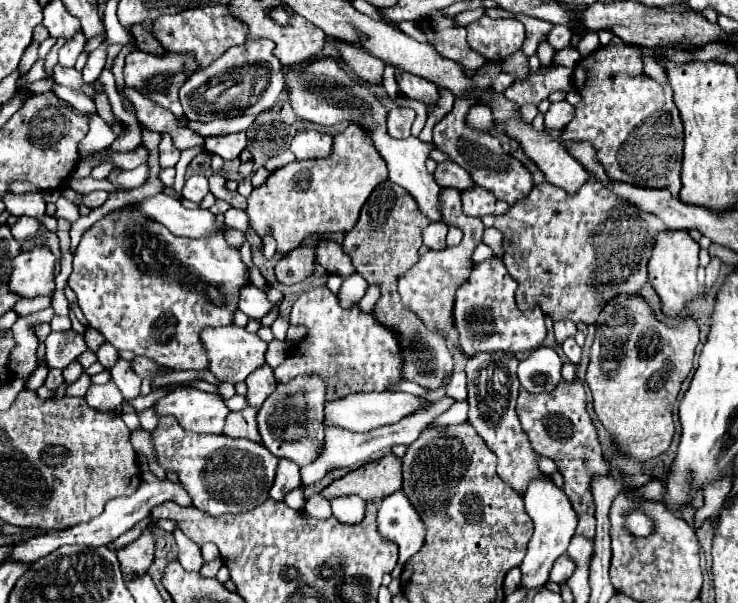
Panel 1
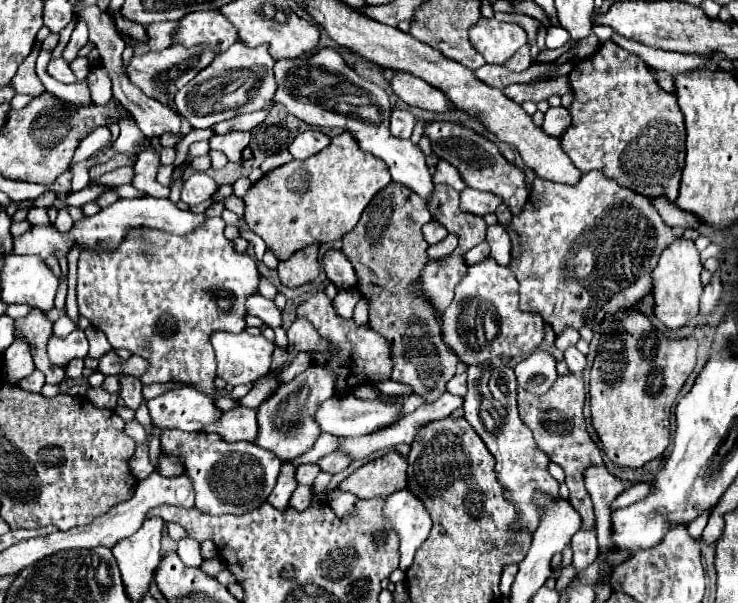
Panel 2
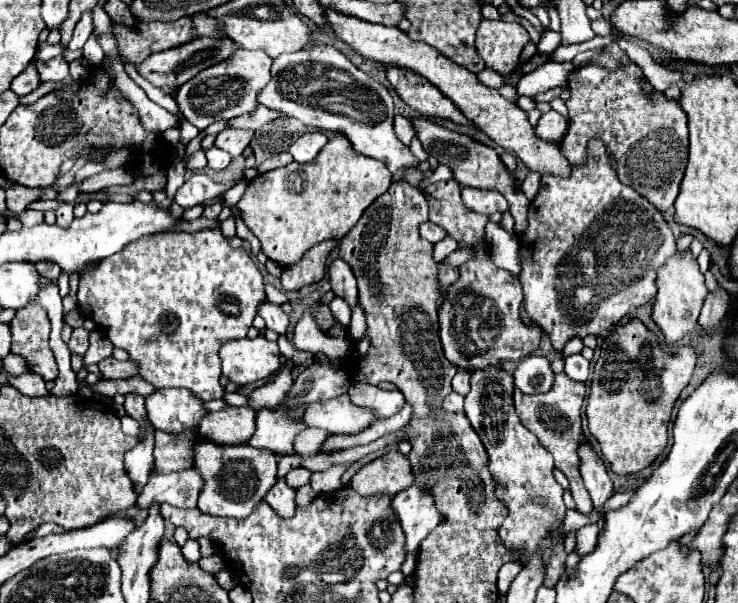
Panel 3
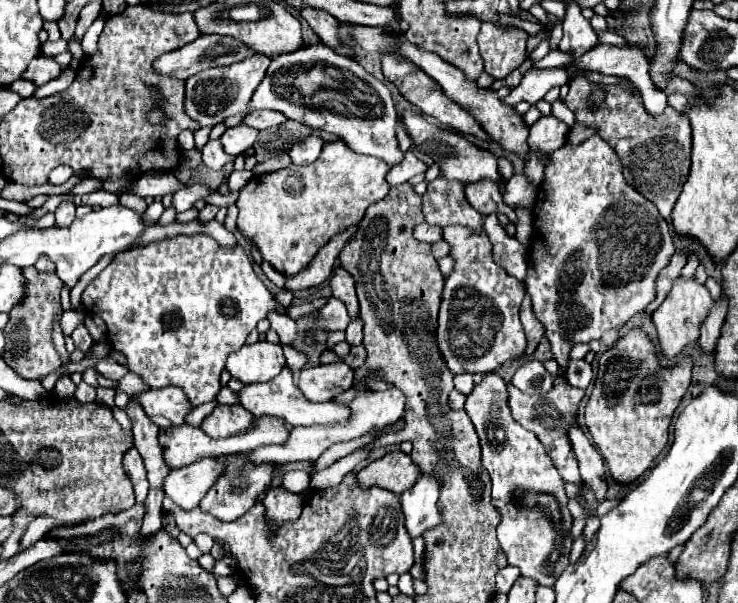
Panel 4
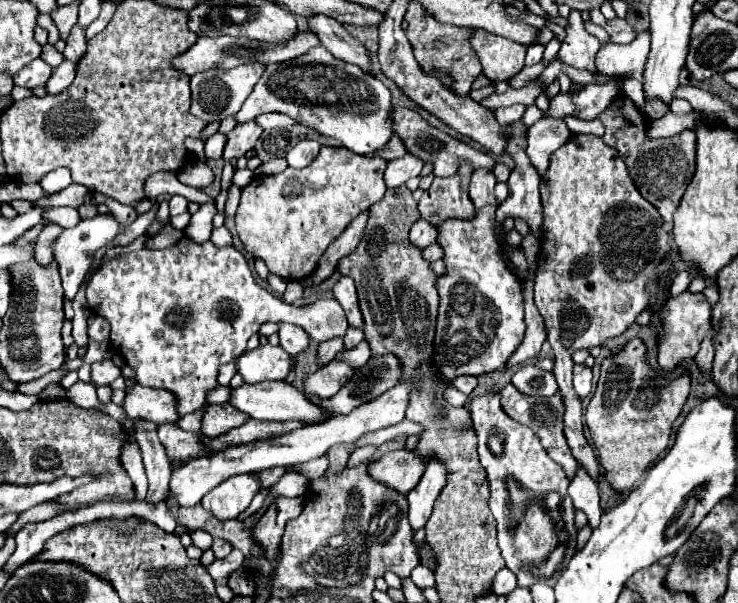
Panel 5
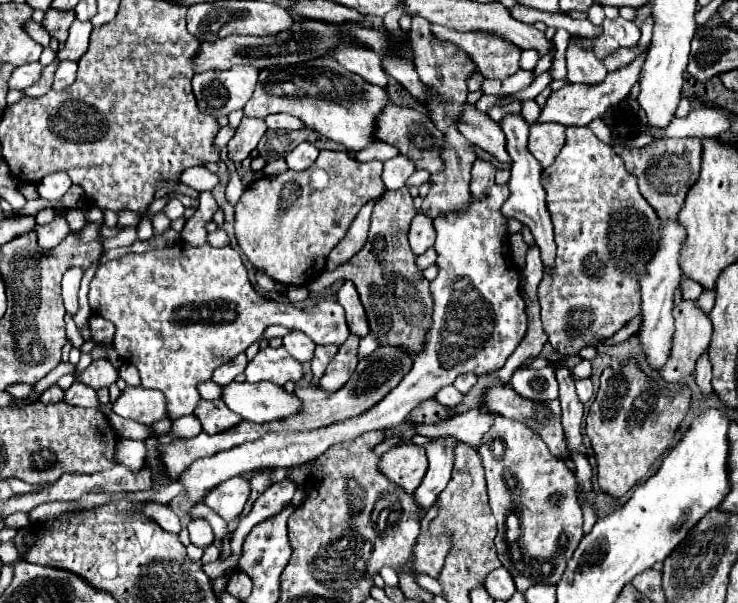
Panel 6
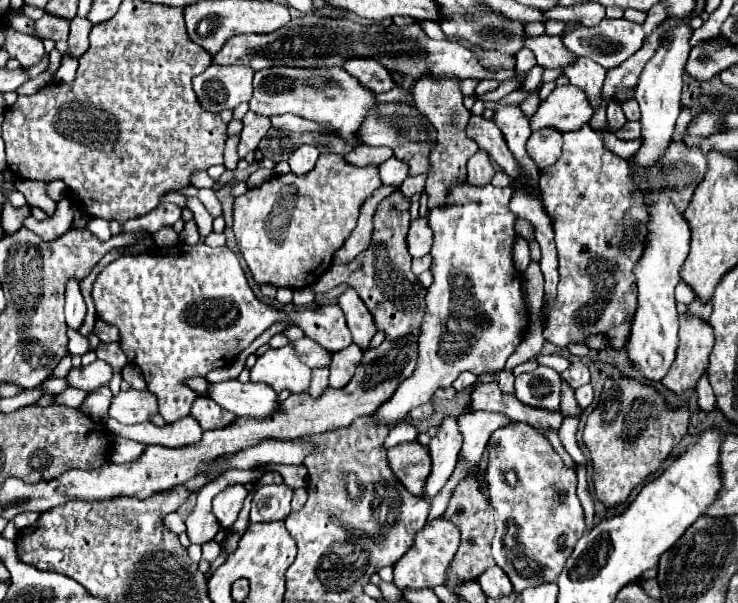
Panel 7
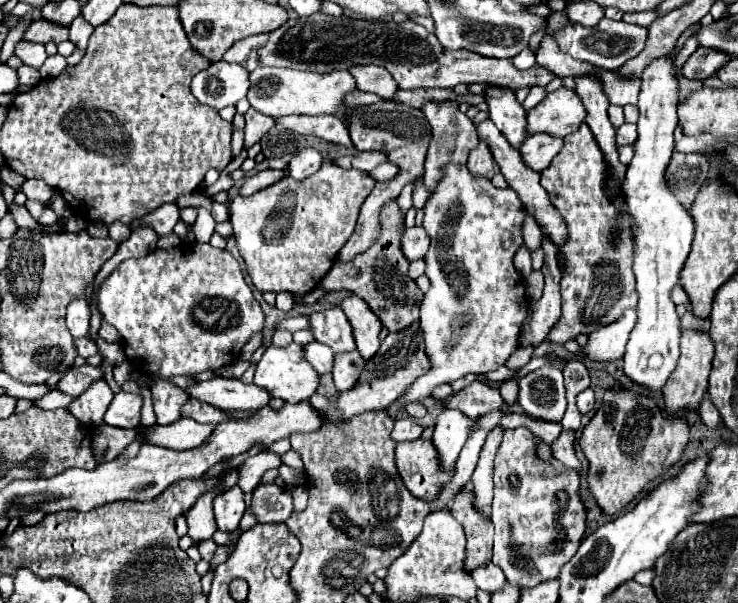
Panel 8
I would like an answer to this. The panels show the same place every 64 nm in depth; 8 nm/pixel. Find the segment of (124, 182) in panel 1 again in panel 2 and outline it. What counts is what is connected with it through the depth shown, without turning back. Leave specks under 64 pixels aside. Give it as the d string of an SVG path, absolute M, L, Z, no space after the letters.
M144 150L138 154L138 160L136 160L136 176L132 180L132 184L138 188L138 190L144 190L148 196L152 198L168 198L170 194L170 188L168 186L162 186L156 182L156 174L158 174L158 168L160 168L160 156L152 150Z

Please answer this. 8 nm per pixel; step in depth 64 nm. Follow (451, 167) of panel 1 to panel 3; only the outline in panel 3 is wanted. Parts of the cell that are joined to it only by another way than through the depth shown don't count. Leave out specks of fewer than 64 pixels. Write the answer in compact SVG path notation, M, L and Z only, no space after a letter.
M439 164L433 174L428 179L422 182L422 184L420 185L420 190L423 191L423 188L425 189L426 186L431 183L448 181L450 179L453 179L452 171L450 170L450 168L448 168L448 166L444 164Z

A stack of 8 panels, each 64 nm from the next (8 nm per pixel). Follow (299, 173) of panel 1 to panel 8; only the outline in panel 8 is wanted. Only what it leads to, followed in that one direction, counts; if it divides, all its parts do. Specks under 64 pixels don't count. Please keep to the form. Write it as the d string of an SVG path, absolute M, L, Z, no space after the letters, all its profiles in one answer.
M324 160L322 168L306 180L294 180L286 176L284 180L244 198L236 196L230 204L230 222L234 228L234 238L240 250L240 256L246 264L246 272L252 280L252 284L260 292L288 292L292 294L296 304L304 304L302 298L312 292L324 274L334 266L340 248L348 242L348 238L354 232L356 218L360 212L362 202L374 188L374 180L360 170L344 170L328 160Z

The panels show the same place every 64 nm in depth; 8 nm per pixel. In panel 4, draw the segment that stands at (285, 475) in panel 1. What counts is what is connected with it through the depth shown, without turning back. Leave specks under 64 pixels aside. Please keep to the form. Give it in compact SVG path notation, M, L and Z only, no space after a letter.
M274 488L264 498L266 506L266 526L270 532L276 532L280 528L280 522L296 520L300 516L300 510L304 506L304 500L298 494L290 494L284 488Z

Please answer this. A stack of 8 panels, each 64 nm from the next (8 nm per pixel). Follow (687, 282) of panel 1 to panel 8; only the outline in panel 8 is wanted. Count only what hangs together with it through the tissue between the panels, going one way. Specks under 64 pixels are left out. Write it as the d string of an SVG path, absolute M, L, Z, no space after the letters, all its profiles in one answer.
M686 330L682 334L682 340L680 340L680 360L678 360L678 366L676 370L672 372L670 380L666 382L664 386L664 404L666 404L666 412L668 414L678 414L680 410L692 410L692 412L698 412L700 408L700 402L706 394L706 388L708 388L708 376L710 376L710 370L712 370L712 358L714 358L714 344L710 340L708 334L704 332L694 332L694 330Z

